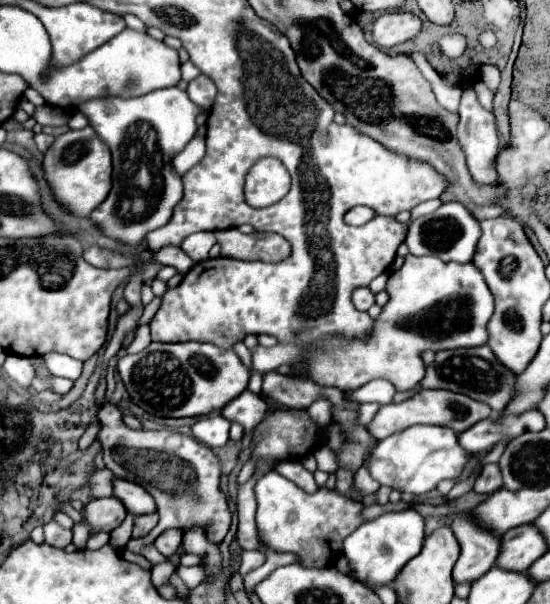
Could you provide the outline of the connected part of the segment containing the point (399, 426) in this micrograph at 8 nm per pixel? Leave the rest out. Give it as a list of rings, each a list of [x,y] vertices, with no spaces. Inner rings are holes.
[[[420,390],[418,394],[414,394],[410,400],[404,400],[400,404],[386,404],[380,406],[380,410],[376,412],[376,416],[372,418],[372,422],[366,426],[366,430],[376,438],[382,440],[394,432],[406,430],[414,424],[432,424],[432,426],[446,426],[452,428],[454,432],[464,432],[468,430],[472,424],[488,418],[492,414],[492,410],[488,408],[488,404],[476,402],[464,394],[456,394],[456,392],[448,392],[448,390]]]

